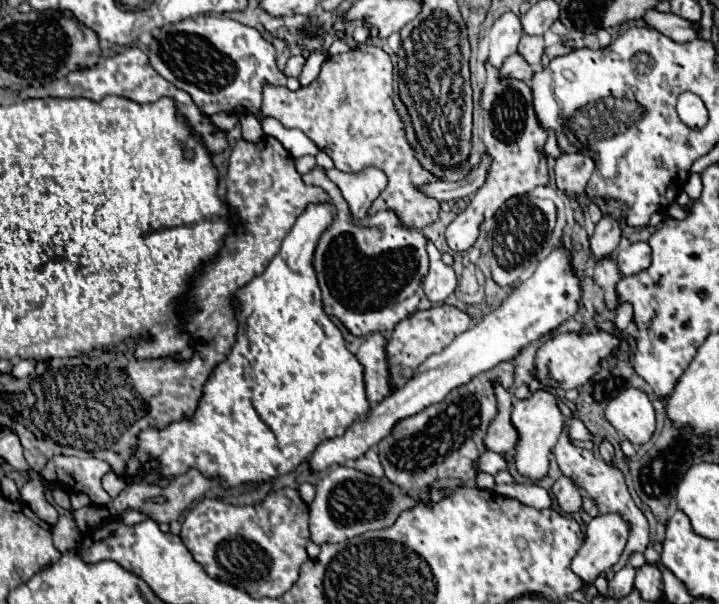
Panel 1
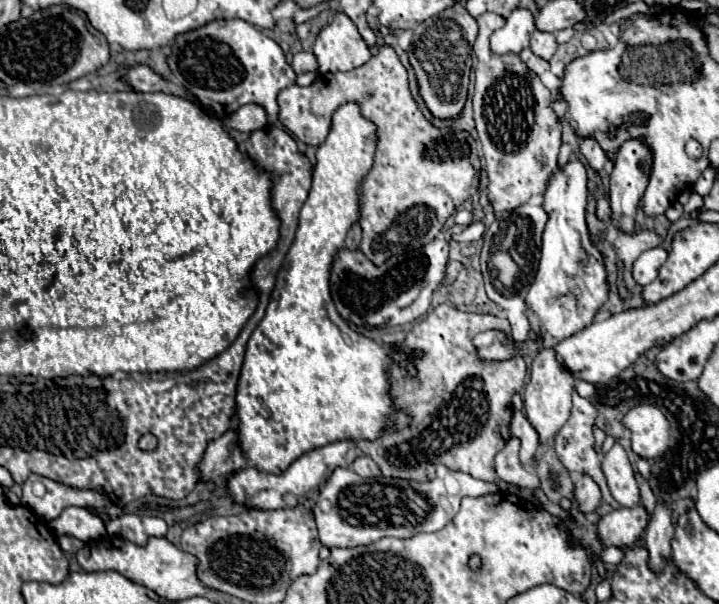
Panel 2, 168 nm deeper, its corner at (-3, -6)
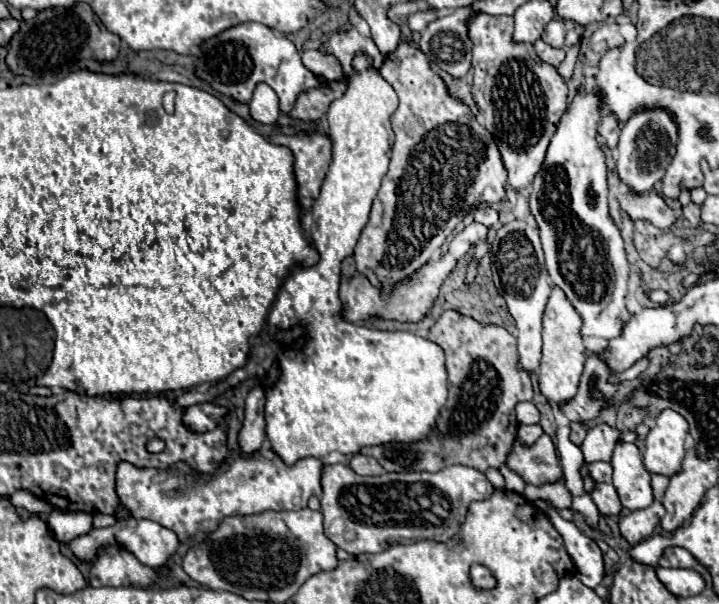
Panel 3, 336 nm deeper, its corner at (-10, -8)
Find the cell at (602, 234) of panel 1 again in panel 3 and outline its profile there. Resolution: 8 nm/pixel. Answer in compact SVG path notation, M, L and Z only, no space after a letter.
M642 111L622 125L622 135L616 147L616 171L620 181L630 187L632 193L648 193L664 177L666 167L676 153L676 123L664 115L664 111Z

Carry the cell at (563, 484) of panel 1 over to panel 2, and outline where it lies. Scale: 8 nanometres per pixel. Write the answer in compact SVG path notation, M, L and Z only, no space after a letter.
M581 475L575 481L575 499L583 513L591 513L601 503L601 489L589 475Z

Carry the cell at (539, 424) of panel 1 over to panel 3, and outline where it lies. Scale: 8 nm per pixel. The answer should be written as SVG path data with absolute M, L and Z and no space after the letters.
M558 287L552 289L546 311L544 311L542 339L544 339L542 361L538 367L540 393L546 397L548 403L554 403L554 405L568 403L576 397L586 355L584 355L584 345L582 345L582 335L580 335L580 315L568 303L566 295Z

